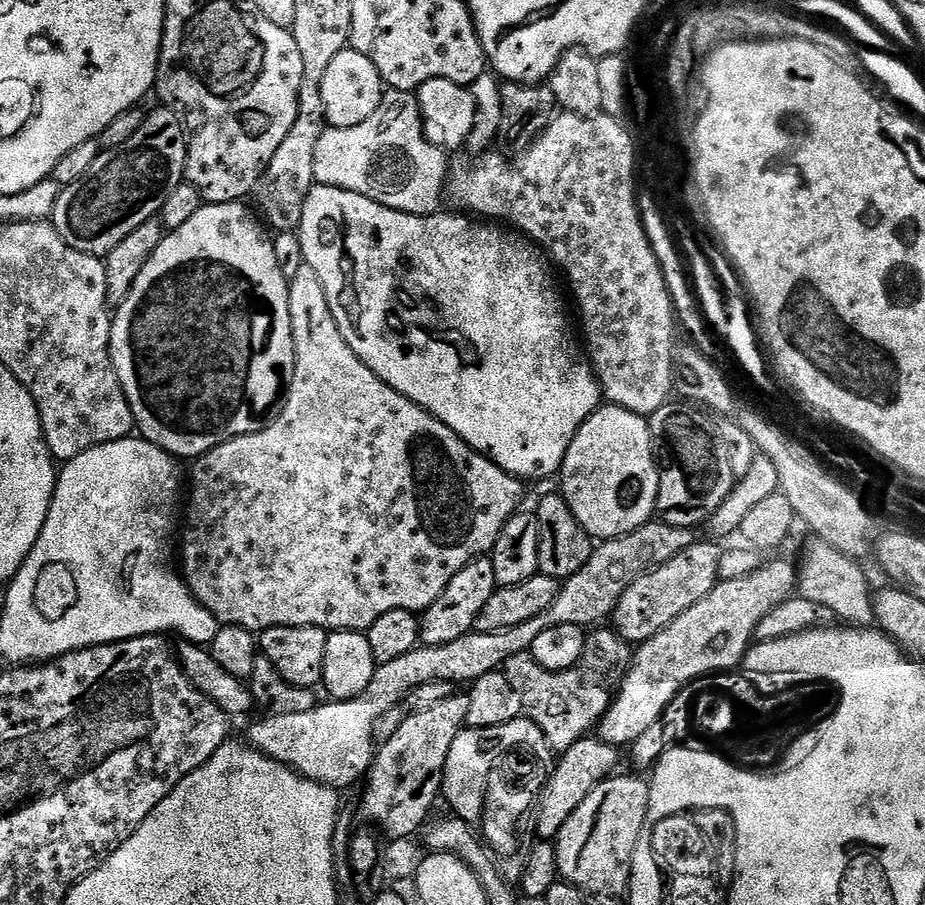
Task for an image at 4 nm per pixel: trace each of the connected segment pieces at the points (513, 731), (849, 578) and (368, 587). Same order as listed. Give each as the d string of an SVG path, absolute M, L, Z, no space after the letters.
M524 718L511 720L509 724L503 724L497 728L465 727L454 738L454 746L450 746L450 754L446 758L444 767L444 783L442 785L442 800L445 800L453 808L455 819L465 820L467 824L475 826L478 822L481 793L484 791L484 772L488 772L488 760L500 752L500 748L508 748L508 744L516 744L520 740L520 732L528 732L529 721Z
M814 542L810 552L800 562L797 577L797 595L814 602L829 613L838 614L843 623L855 627L869 627L874 620L872 598L864 572L855 561L844 556L824 542Z
M303 265L295 269L292 280L289 279L286 290L286 312L288 308L288 318L290 320L290 346L294 348L294 368L290 378L290 384L286 386L284 399L286 402L280 410L280 416L270 421L268 425L257 427L255 432L239 436L233 440L227 440L226 443L218 445L214 450L210 450L206 454L195 457L191 461L192 473L189 474L188 480L186 476L186 492L188 488L188 513L184 516L184 537L180 540L180 568L184 571L183 583L186 585L187 591L191 593L193 600L196 600L201 607L209 613L217 622L224 626L233 628L247 628L253 634L259 634L266 628L277 628L278 626L298 626L299 628L323 628L325 630L335 630L337 632L364 632L378 618L382 618L382 614L390 614L390 610L406 610L407 612L423 613L425 608L430 607L440 595L444 593L444 588L452 580L454 574L458 574L468 564L474 560L481 559L491 549L496 542L496 535L504 529L504 524L512 516L517 515L516 508L516 487L517 481L508 473L501 471L486 456L472 451L467 444L458 436L452 435L447 431L439 420L434 419L423 408L419 408L414 402L410 402L402 394L397 392L375 376L374 373L368 371L361 364L360 360L347 348L345 348L339 339L333 334L334 326L332 318L329 314L328 303L324 298L324 291L321 290L321 284L318 282L317 275L309 266Z

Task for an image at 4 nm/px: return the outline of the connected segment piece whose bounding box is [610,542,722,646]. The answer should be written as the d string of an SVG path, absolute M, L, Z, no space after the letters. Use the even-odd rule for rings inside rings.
M697 542L686 546L686 550L670 558L670 562L645 572L633 584L626 586L626 590L618 598L610 617L611 627L633 646L653 640L662 629L670 626L670 622L674 622L674 618L678 618L678 614L690 610L694 602L706 598L706 594L714 590L721 579L721 555L722 548L718 545Z

